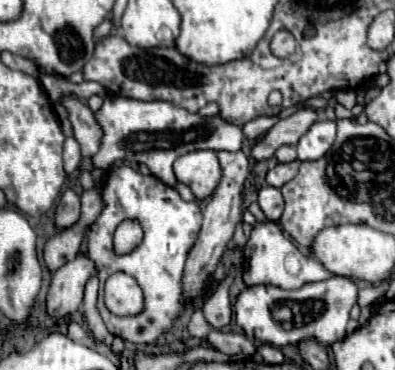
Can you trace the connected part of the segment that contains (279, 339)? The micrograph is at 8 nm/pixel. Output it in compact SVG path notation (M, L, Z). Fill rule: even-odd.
M330 276L328 280L306 284L298 290L282 290L278 286L248 286L242 290L234 304L236 324L254 340L272 344L272 346L288 346L298 344L306 338L316 338L320 344L330 346L336 340L346 336L346 324L350 318L350 308L358 300L358 286L352 278L346 276ZM290 302L290 304L288 304ZM272 306L290 306L294 312L292 322L278 322L272 314Z

